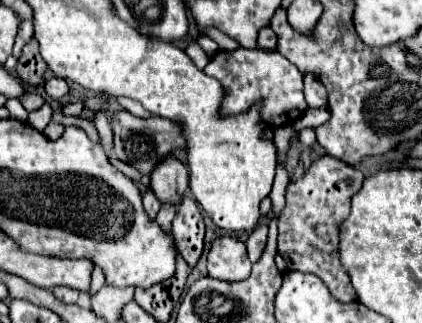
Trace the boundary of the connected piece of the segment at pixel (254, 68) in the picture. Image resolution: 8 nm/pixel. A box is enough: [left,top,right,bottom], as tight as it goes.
[204,48,306,126]

